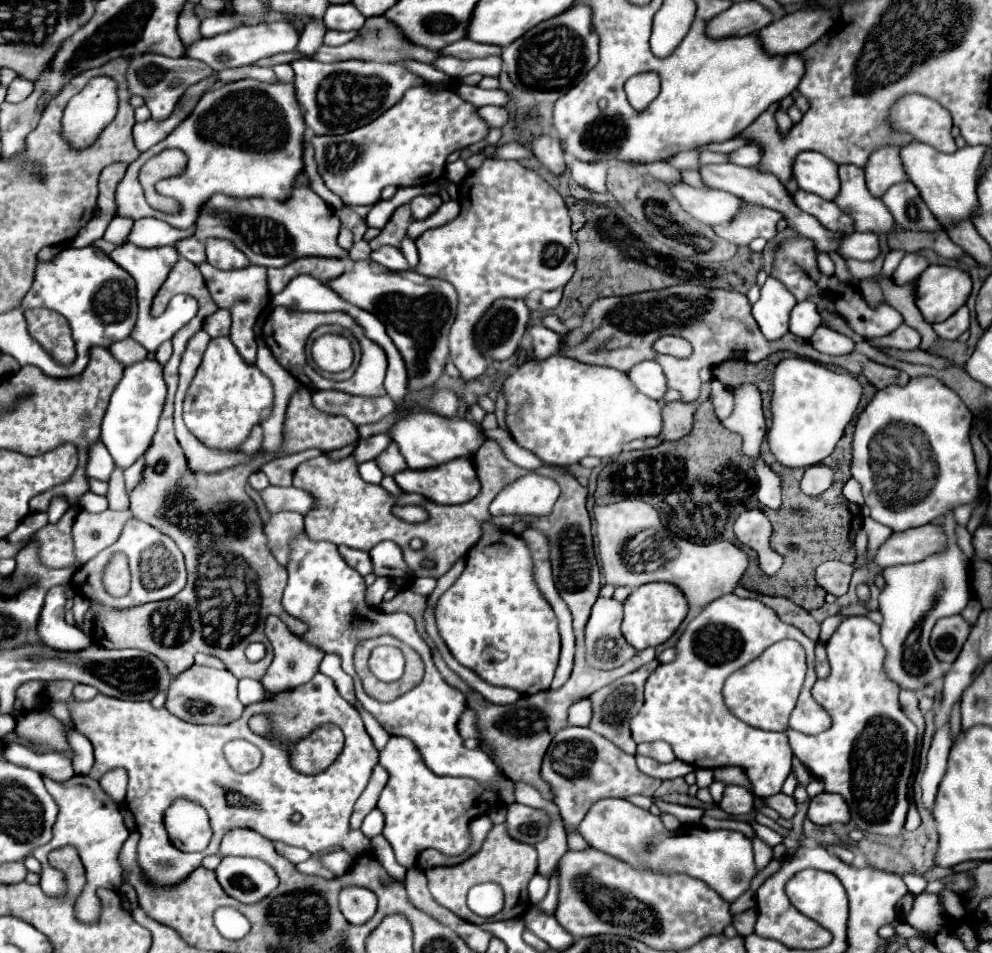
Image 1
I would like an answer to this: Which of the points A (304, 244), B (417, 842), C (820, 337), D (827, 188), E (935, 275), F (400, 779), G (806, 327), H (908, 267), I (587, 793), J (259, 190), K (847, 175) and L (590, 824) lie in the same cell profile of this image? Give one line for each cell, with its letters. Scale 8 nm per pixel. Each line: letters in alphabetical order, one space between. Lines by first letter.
A
B F
C
D
E
G
H
I
J
K
L

